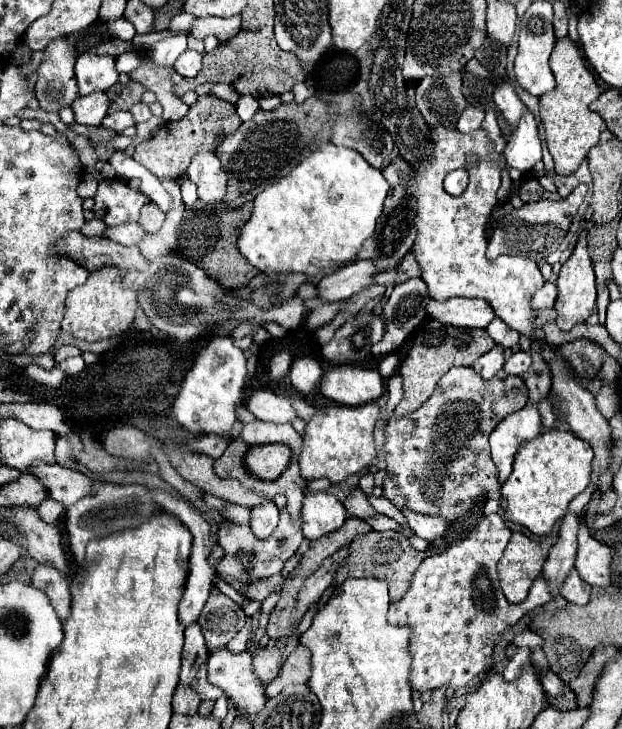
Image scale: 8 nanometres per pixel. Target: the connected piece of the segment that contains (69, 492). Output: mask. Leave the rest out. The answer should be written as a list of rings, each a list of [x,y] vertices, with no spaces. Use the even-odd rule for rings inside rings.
[[[34,461],[30,465],[28,473],[38,477],[46,487],[48,497],[56,499],[66,509],[70,505],[74,505],[78,499],[86,497],[90,493],[90,489],[92,489],[90,477],[86,477],[80,471],[60,467],[60,465],[48,465],[44,461]]]

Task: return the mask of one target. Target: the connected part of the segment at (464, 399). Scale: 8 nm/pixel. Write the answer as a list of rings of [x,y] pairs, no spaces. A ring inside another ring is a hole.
[[[452,367],[436,385],[434,393],[430,395],[430,399],[420,407],[416,409],[414,413],[408,413],[408,415],[402,415],[402,417],[396,417],[394,413],[390,415],[386,427],[384,427],[384,435],[386,435],[386,445],[384,445],[384,451],[386,451],[386,481],[382,485],[384,493],[382,497],[386,497],[390,503],[394,503],[400,511],[402,509],[410,509],[410,511],[416,511],[416,513],[424,513],[424,515],[438,515],[438,517],[444,517],[448,521],[454,521],[454,519],[460,519],[464,517],[472,505],[476,505],[480,499],[486,499],[486,497],[498,497],[500,493],[500,481],[498,481],[498,475],[496,475],[496,467],[492,463],[492,457],[490,457],[490,445],[488,445],[488,435],[494,431],[494,427],[506,417],[510,415],[510,411],[518,411],[526,405],[528,401],[528,389],[524,385],[524,381],[516,375],[508,375],[504,369],[498,371],[498,375],[490,381],[484,381],[472,367]]]

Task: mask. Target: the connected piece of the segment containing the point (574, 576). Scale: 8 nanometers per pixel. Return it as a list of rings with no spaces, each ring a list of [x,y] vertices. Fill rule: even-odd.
[[[574,569],[568,579],[566,579],[566,585],[562,587],[562,597],[568,601],[568,603],[576,603],[576,605],[586,605],[590,601],[590,585],[584,583],[578,575],[578,571]]]

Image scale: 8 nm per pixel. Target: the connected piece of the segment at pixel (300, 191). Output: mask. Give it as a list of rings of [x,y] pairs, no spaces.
[[[322,143],[322,145],[320,145],[316,151],[312,151],[298,167],[294,167],[290,175],[286,175],[284,179],[268,184],[264,191],[260,191],[260,193],[256,195],[252,217],[250,217],[248,223],[244,225],[244,229],[242,229],[242,233],[240,233],[240,239],[238,239],[240,253],[248,259],[250,265],[254,265],[254,267],[260,269],[262,273],[266,273],[266,275],[270,275],[270,277],[278,277],[278,279],[282,279],[282,277],[286,277],[286,275],[290,275],[290,273],[318,275],[318,273],[321,272],[324,276],[330,275],[338,268],[344,267],[344,265],[348,265],[348,263],[352,263],[352,261],[356,261],[362,243],[364,243],[364,241],[374,233],[374,229],[376,229],[376,219],[378,219],[380,213],[382,213],[382,203],[384,203],[388,191],[390,191],[390,185],[388,185],[388,181],[384,179],[382,171],[370,167],[370,165],[366,163],[366,159],[364,159],[358,151],[348,149],[348,147],[338,147],[338,145],[334,145],[334,143]]]

